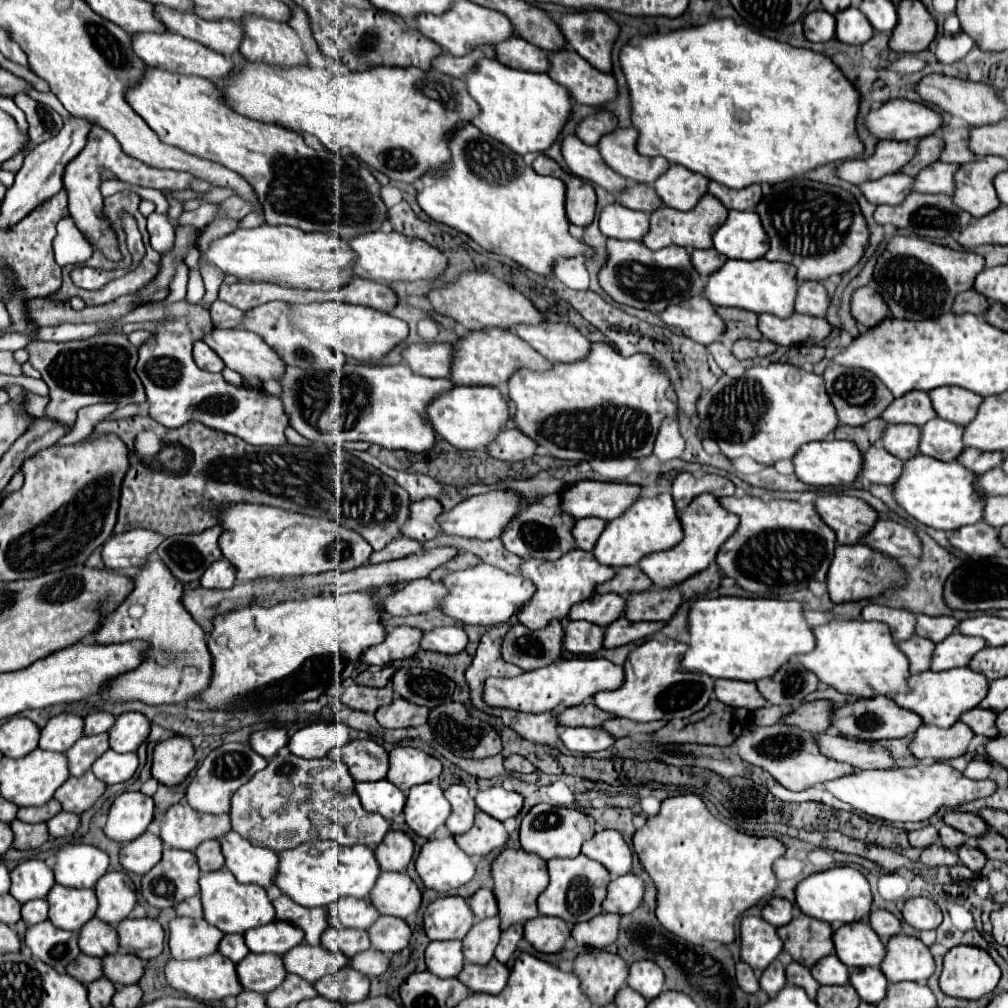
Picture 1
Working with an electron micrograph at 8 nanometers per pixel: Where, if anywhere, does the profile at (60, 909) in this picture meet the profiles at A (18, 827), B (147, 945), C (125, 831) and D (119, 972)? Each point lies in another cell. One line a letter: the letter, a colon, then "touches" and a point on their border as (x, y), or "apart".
A: apart
B: apart
C: apart
D: apart

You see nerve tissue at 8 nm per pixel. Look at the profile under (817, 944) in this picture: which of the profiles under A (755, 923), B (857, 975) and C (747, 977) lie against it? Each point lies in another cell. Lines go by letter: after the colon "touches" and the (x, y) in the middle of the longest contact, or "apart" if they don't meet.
A: touches (780, 939)
B: apart
C: apart

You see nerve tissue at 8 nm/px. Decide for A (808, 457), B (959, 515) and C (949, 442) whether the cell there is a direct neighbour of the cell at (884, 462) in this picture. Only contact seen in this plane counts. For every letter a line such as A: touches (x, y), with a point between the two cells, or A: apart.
A: touches (862, 464)
B: touches (900, 473)
C: apart

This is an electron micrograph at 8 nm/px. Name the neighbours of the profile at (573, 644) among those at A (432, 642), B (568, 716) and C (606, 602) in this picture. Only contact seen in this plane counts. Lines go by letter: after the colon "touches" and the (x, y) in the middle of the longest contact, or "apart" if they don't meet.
A: apart
B: apart
C: touches (588, 621)

